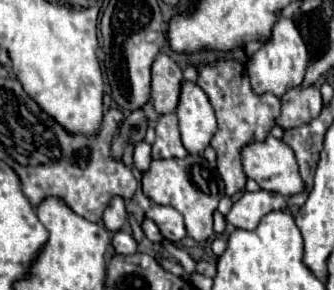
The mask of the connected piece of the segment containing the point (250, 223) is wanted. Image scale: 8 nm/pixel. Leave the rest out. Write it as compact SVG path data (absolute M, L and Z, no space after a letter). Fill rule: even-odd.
M267 190L245 192L239 200L233 202L225 220L235 228L253 230L257 228L259 220L271 210L285 210L285 196Z

